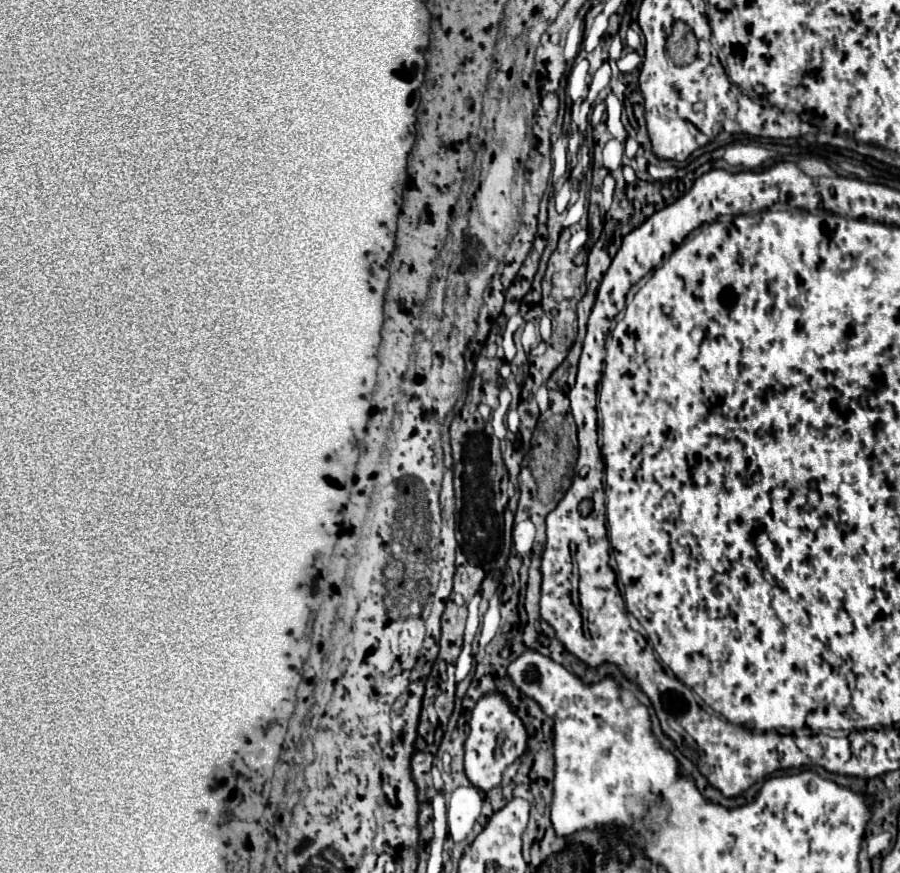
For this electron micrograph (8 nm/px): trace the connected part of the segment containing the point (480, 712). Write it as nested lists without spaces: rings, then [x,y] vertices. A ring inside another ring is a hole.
[[[487,693],[487,697],[481,697],[471,713],[469,727],[471,731],[465,741],[465,773],[477,789],[489,791],[501,781],[501,773],[525,753],[529,735],[503,693]]]

